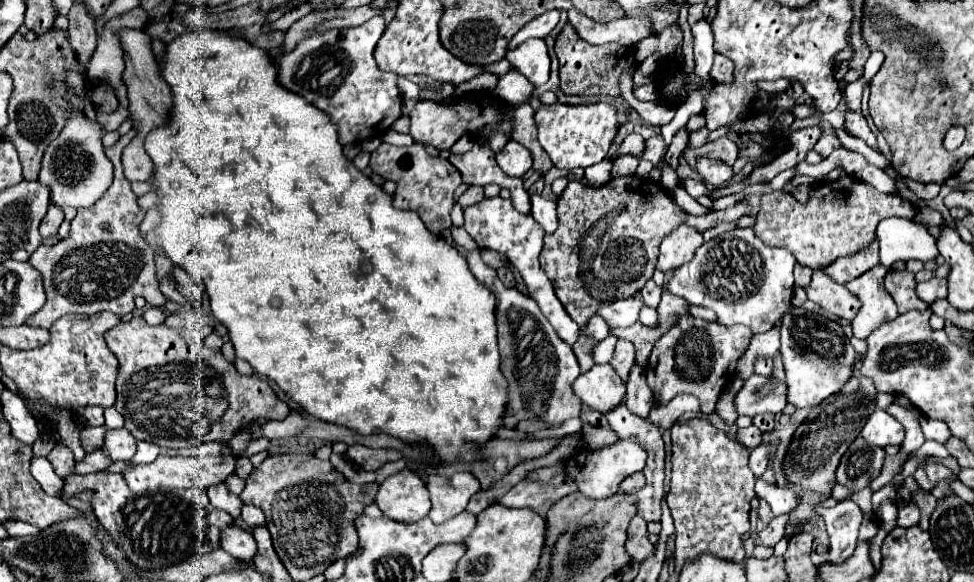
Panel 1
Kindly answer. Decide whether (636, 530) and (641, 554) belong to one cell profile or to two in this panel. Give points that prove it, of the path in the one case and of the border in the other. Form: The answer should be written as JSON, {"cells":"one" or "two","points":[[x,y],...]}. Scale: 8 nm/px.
{"cells":"one","points":[[635,542]]}

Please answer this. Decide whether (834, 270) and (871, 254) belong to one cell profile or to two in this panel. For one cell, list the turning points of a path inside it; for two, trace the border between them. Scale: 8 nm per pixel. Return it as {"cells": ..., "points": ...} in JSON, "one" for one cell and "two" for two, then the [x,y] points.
{"cells":"one","points":[[840,265],[863,264]]}

